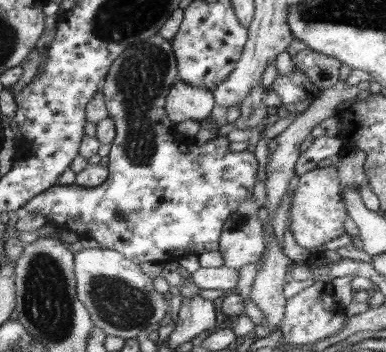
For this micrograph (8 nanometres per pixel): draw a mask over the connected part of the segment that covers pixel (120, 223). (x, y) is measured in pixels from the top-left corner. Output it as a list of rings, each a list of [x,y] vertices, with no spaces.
[[[160,34],[141,43],[133,43],[124,50],[112,63],[102,83],[108,117],[116,127],[116,136],[108,156],[107,181],[94,188],[55,184],[47,192],[29,200],[18,211],[18,216],[36,211],[48,219],[49,223],[65,225],[69,231],[78,233],[81,239],[95,239],[99,248],[117,250],[137,264],[151,261],[169,265],[189,254],[199,256],[217,250],[228,217],[236,211],[238,205],[253,196],[259,163],[254,153],[247,150],[232,153],[230,141],[225,136],[217,135],[200,149],[193,149],[190,142],[179,142],[173,134],[176,124],[164,109],[168,92],[176,79],[178,69],[172,44]]]

